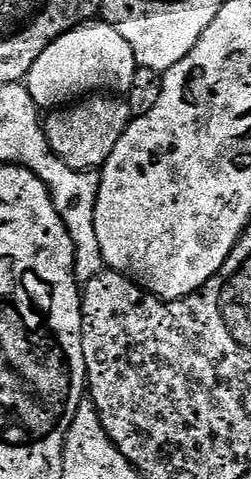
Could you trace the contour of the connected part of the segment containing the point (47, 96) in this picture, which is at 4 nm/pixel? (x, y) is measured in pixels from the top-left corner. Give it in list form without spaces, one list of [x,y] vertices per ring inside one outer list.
[[[84,23],[62,33],[56,41],[49,43],[49,47],[45,47],[45,51],[41,51],[41,55],[33,63],[25,78],[25,88],[40,110],[54,110],[75,99],[70,97],[75,97],[78,93],[91,95],[102,90],[99,88],[107,81],[107,68],[111,61],[132,56],[131,48],[123,42],[121,35],[117,35],[115,29],[105,23],[95,24]]]

